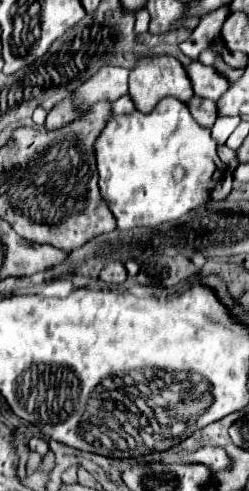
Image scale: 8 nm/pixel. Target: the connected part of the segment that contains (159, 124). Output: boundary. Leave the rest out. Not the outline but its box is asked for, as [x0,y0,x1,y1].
[94,98,226,230]

